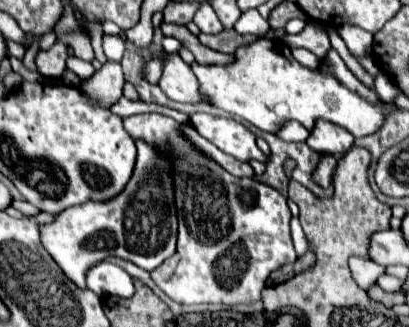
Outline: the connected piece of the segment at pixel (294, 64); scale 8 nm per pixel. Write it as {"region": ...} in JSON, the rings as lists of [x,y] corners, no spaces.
{"region":[[[263,38],[251,46],[239,48],[235,56],[237,60],[227,66],[203,66],[195,62],[191,68],[199,78],[203,94],[213,106],[247,120],[265,132],[277,132],[279,124],[290,119],[299,120],[307,130],[313,130],[317,120],[329,120],[359,138],[377,132],[391,112],[391,106],[373,106],[335,78],[301,66],[281,40]]]}

